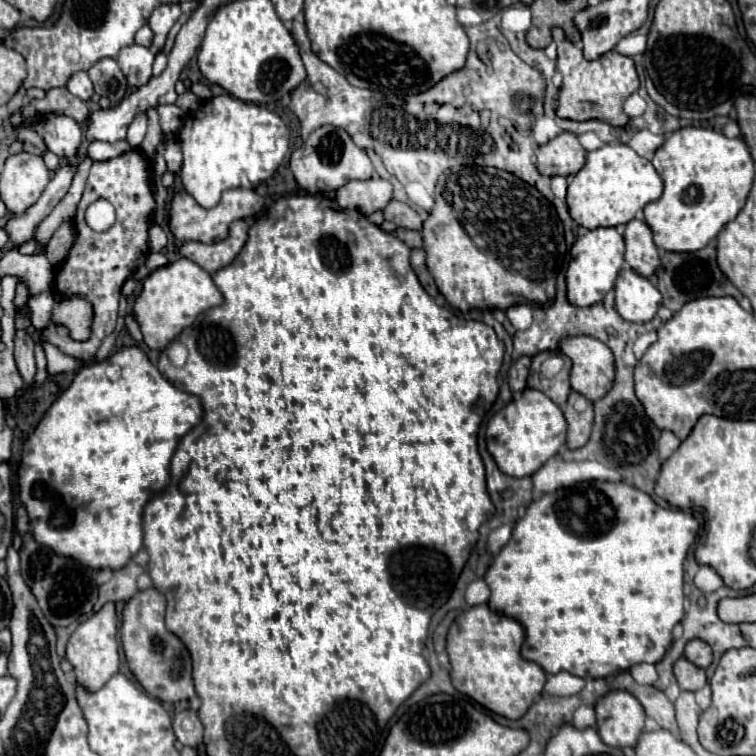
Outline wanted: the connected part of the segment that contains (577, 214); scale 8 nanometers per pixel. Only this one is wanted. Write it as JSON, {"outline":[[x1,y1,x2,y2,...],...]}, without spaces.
{"outline":[[610,143,586,153,586,165,568,183,568,209,572,219,586,229,616,227,632,221,636,211,658,201,660,195,662,179,654,165,624,143]]}

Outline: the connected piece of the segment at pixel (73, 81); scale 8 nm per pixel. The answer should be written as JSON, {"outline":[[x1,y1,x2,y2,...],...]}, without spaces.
{"outline":[[78,71,78,73,74,73,74,75,70,77,70,81,66,83,66,87,68,87,68,91,70,91,72,95,80,97,82,101,88,101,88,99,92,97,92,93,94,93,94,89,92,89,92,81,90,81,90,77,88,77,86,71]]}

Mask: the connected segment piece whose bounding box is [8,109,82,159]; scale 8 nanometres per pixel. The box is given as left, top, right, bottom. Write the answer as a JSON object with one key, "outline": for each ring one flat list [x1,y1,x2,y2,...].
{"outline":[[16,109,8,121,10,127,14,129,30,123,30,129,36,131,44,139,46,147,52,153,56,153,60,159,74,159,78,155,78,147,82,143,82,129,68,115,44,113,44,115,26,117,22,109]]}

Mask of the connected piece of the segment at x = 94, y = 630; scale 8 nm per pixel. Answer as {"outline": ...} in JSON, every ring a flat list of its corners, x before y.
{"outline":[[106,603,98,613,94,613,88,621,80,623,72,633,66,645,66,659,74,667,76,685,84,685,84,689,100,689,108,677,118,671,120,657,116,645,116,607,114,603]]}

